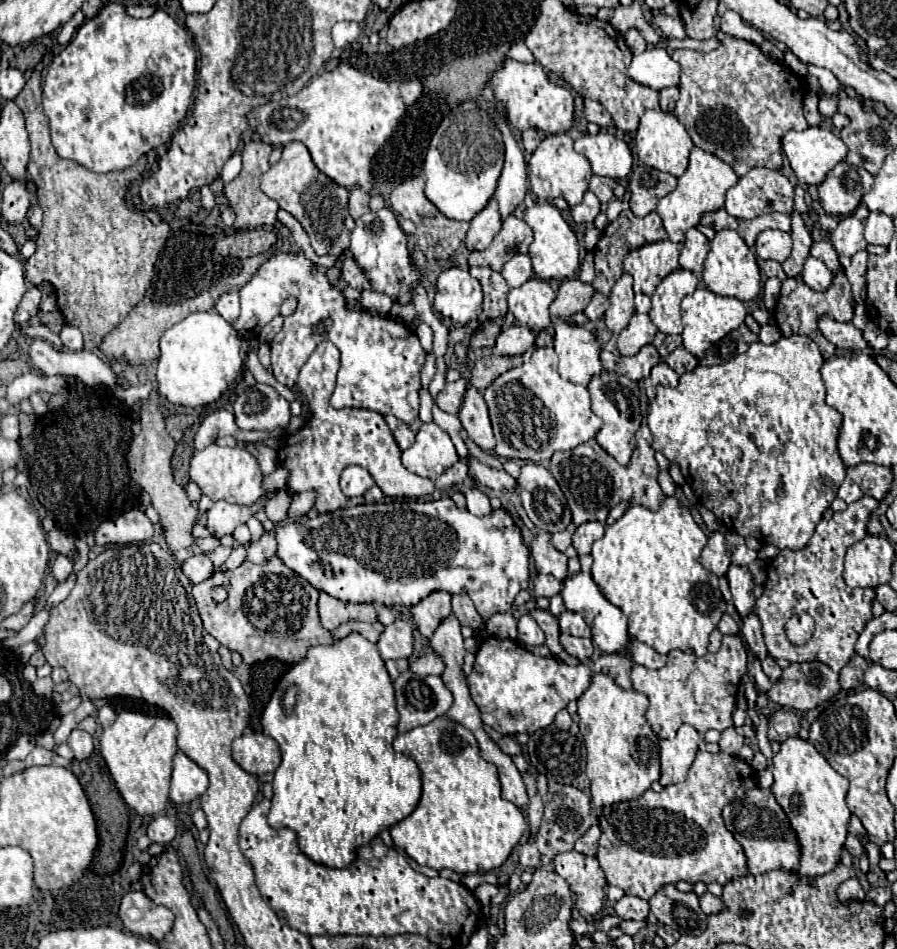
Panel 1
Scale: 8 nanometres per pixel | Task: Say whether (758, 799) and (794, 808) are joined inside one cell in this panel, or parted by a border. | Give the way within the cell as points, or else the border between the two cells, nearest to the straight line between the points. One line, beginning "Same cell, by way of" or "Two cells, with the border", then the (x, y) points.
Two cells, with the border (771, 789), (777, 802), (785, 811), (791, 826), (797, 833), (799, 844), (801, 844), (801, 861), (797, 873)

